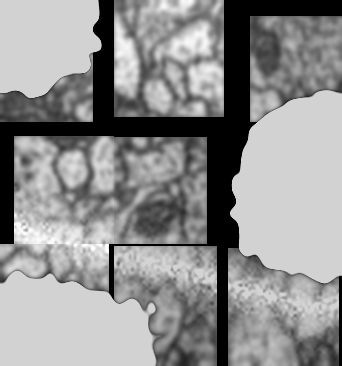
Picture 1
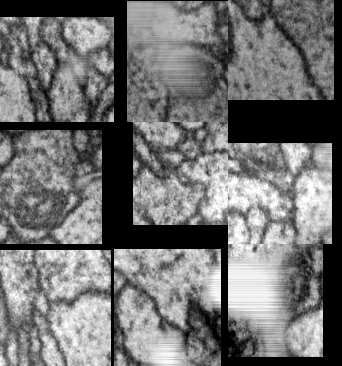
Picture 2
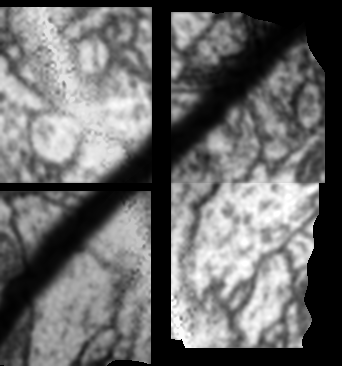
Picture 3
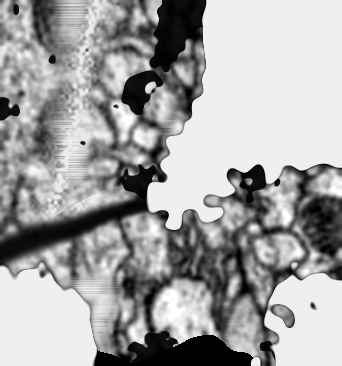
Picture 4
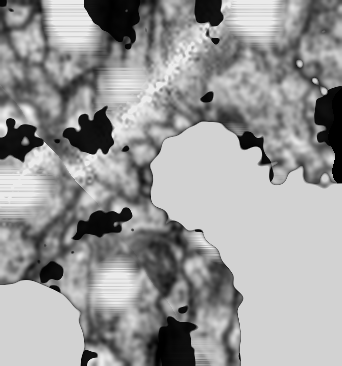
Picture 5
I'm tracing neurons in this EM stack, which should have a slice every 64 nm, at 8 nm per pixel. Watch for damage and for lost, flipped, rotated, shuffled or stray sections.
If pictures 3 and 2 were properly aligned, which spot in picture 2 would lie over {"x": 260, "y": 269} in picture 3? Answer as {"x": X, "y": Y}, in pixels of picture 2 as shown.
{"x": 154, "y": 309}

